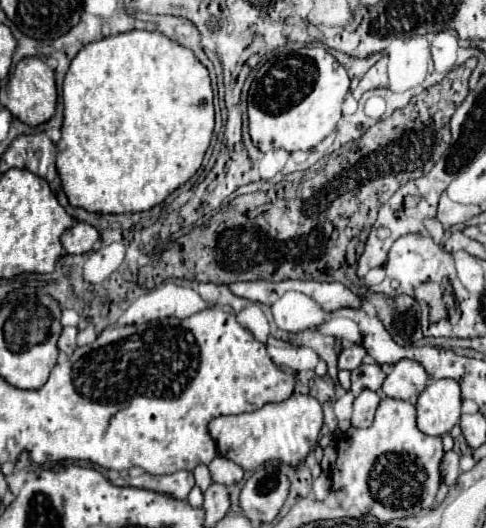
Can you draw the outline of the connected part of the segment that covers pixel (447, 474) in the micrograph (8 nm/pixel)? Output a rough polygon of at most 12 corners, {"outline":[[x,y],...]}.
{"outline":[[448,451],[442,459],[442,481],[452,487],[460,475],[460,455]]}

